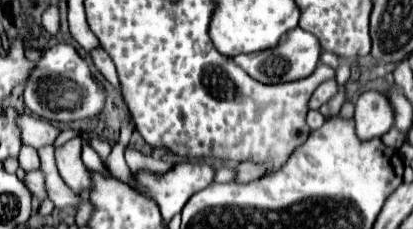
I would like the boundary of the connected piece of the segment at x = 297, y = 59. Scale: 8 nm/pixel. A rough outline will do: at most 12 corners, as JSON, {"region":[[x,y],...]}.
{"region":[[296,27],[274,49],[236,55],[252,79],[286,83],[312,75],[322,47]]}

